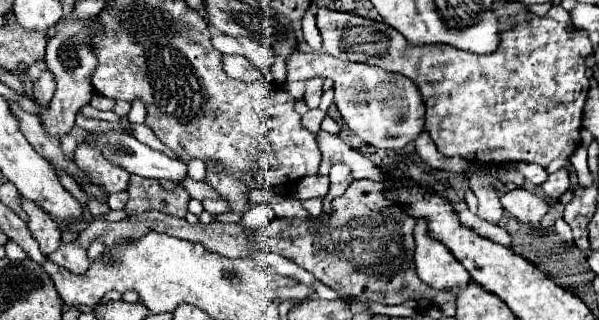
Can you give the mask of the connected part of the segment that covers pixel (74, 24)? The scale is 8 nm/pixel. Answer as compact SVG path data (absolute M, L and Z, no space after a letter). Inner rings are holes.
M82 19L68 21L68 23L58 23L56 29L58 29L58 33L48 41L46 57L44 57L46 63L48 63L48 69L54 73L56 93L50 101L48 111L44 111L40 117L42 117L42 125L44 125L46 133L60 139L62 135L72 131L74 117L76 117L78 109L88 105L92 95L94 95L94 89L90 85L90 73L94 73L94 69L98 65L98 59L96 59L96 55L90 47L92 29Z

